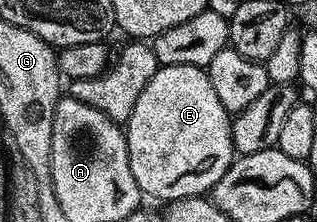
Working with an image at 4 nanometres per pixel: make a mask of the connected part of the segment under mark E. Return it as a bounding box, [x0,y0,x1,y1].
[126,65,234,203]

